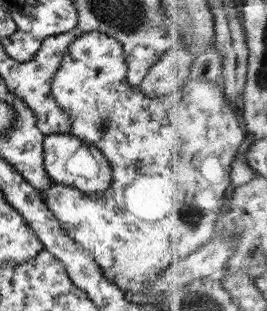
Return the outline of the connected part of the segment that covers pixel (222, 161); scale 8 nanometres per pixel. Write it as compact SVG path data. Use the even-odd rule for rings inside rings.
M98 31L86 32L78 36L68 47L66 53L62 56L58 69L54 72L54 77L50 87L50 94L56 104L68 114L70 121L70 131L74 137L80 138L86 145L92 146L96 152L100 152L108 162L111 171L110 185L102 196L89 197L81 191L77 191L68 185L59 185L51 181L51 186L46 191L39 191L39 197L44 205L54 214L60 227L70 237L70 241L76 242L85 252L88 252L95 261L96 265L102 270L102 273L114 284L120 291L141 292L147 288L148 284L153 284L159 278L161 271L166 263L172 260L180 260L188 257L198 248L202 248L209 243L215 236L218 223L224 215L226 203L224 199L230 194L230 171L234 157L244 141L244 127L242 128L242 119L238 109L234 109L226 97L224 85L219 81L200 79L193 77L188 80L183 91L171 91L170 94L160 98L148 98L140 92L140 87L129 85L125 82L125 63L122 57L122 46L119 41L113 37L108 37Z

